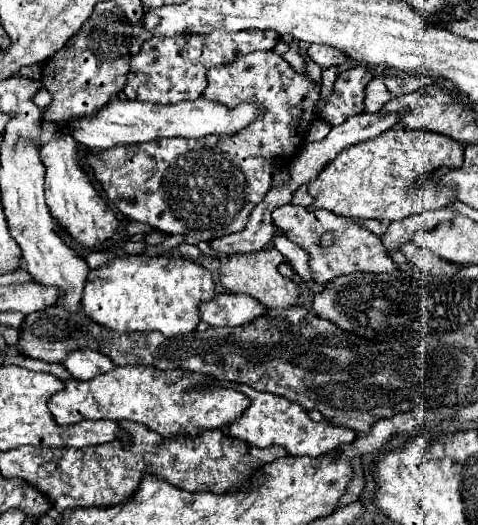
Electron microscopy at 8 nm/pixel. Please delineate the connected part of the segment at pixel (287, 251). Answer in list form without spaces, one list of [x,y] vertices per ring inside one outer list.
[[[275,231],[273,243],[275,243],[275,247],[289,259],[291,267],[299,273],[299,277],[305,279],[305,281],[311,281],[311,269],[309,269],[309,265],[307,265],[307,253],[305,253],[301,247],[297,247],[295,243],[291,243],[291,241],[283,235],[283,231]]]

